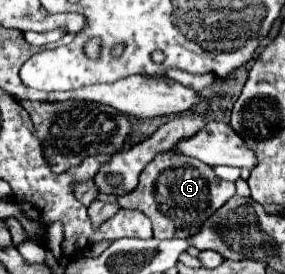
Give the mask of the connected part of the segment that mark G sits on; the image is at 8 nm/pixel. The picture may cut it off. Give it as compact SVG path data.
M159 153L141 173L135 191L117 197L121 209L139 209L153 223L153 237L187 239L199 231L203 221L211 217L221 205L225 205L235 195L235 183L221 181L215 177L213 169L199 159L187 155Z

